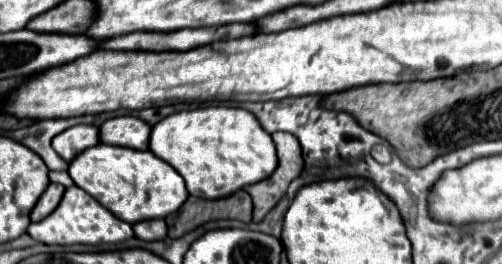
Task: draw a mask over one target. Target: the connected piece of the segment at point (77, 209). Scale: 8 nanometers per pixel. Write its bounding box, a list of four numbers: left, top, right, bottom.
[26,185,134,245]

